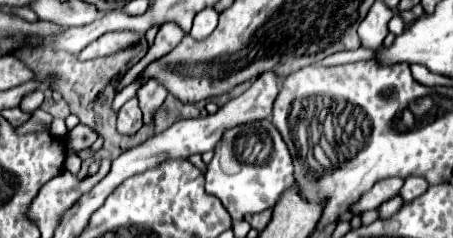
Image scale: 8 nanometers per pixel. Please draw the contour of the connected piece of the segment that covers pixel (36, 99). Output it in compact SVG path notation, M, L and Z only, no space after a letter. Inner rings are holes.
M34 90L34 92L26 94L26 98L22 100L20 108L26 110L26 112L34 112L42 104L42 100L44 100L44 92L42 90Z

